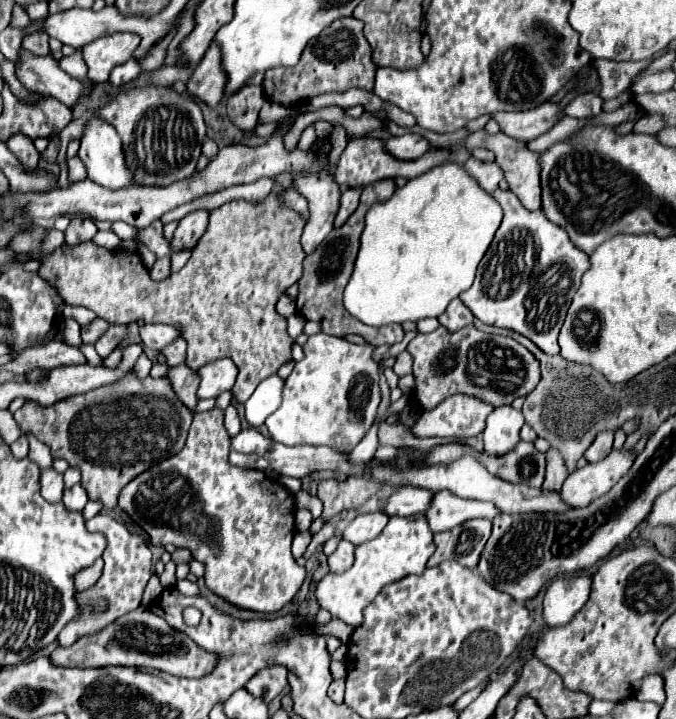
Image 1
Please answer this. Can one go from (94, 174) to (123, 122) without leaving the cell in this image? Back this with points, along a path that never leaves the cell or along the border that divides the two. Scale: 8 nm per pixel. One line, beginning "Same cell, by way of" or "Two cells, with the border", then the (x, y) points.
Two cells, with the border (101, 119), (106, 124), (112, 125), (119, 134), (125, 152), (126, 164), (129, 166), (129, 169), (133, 170), (137, 185)

